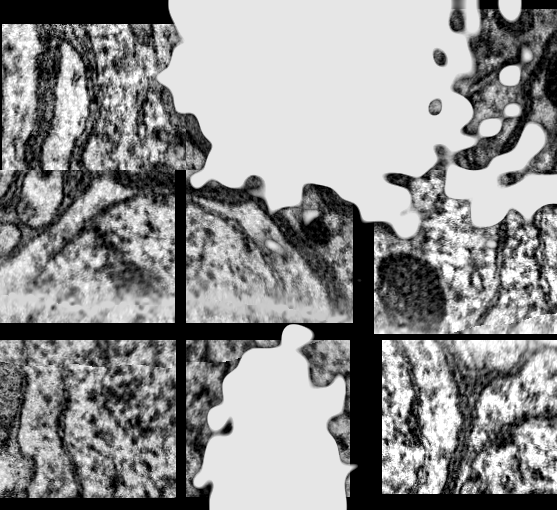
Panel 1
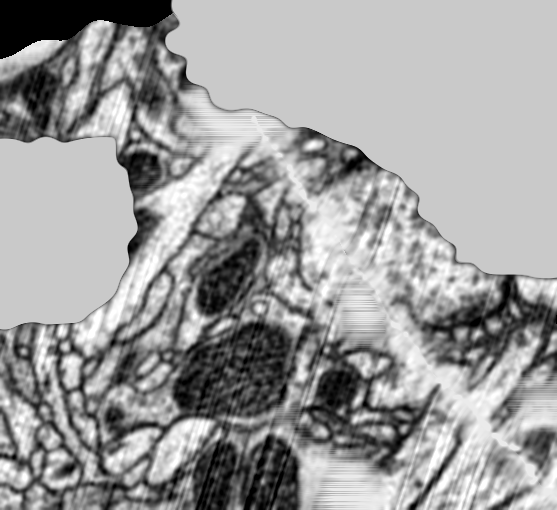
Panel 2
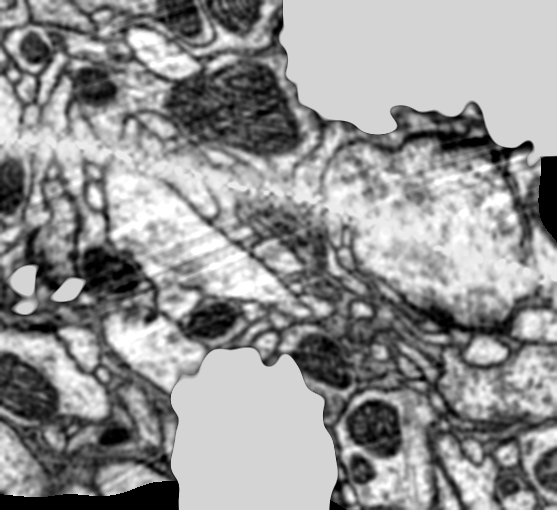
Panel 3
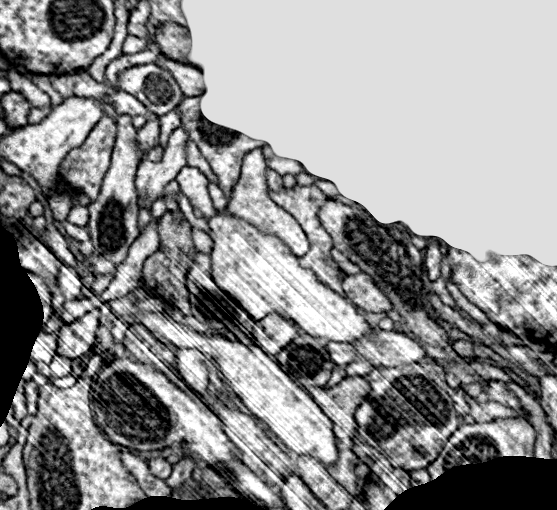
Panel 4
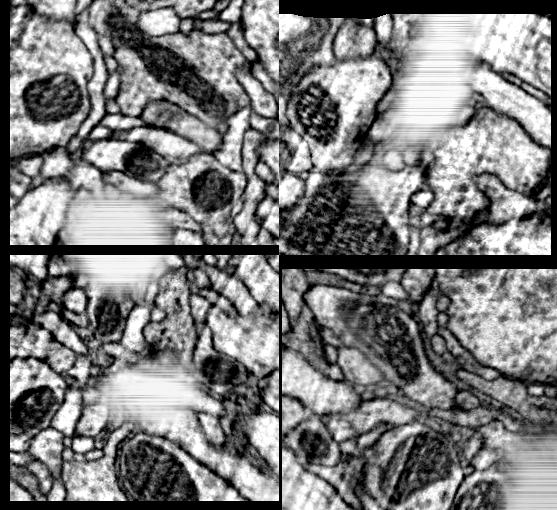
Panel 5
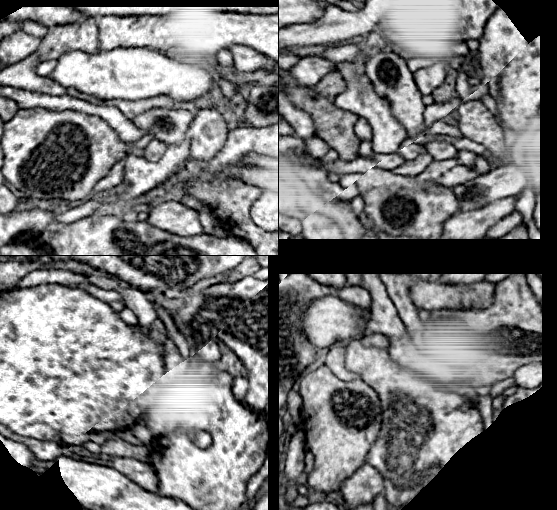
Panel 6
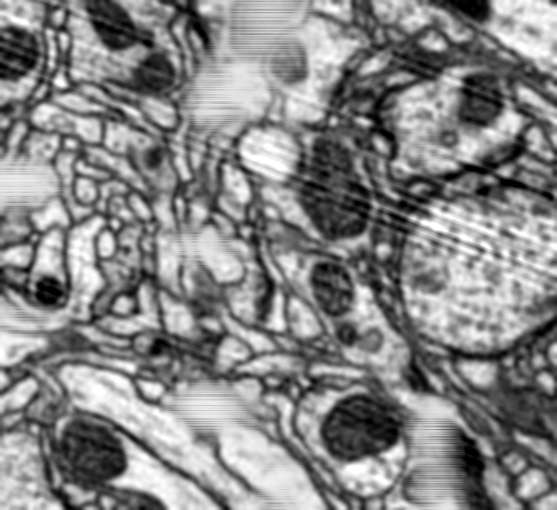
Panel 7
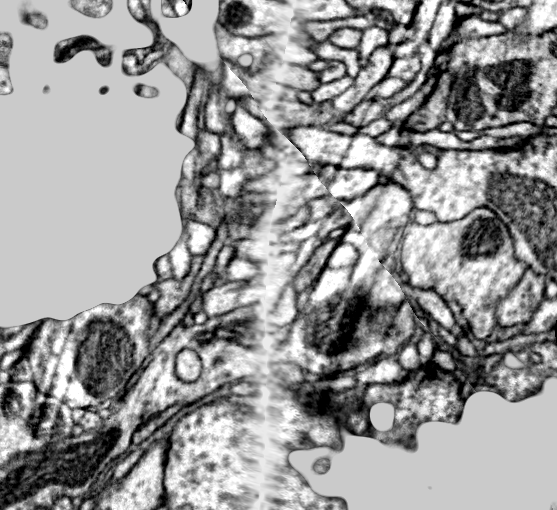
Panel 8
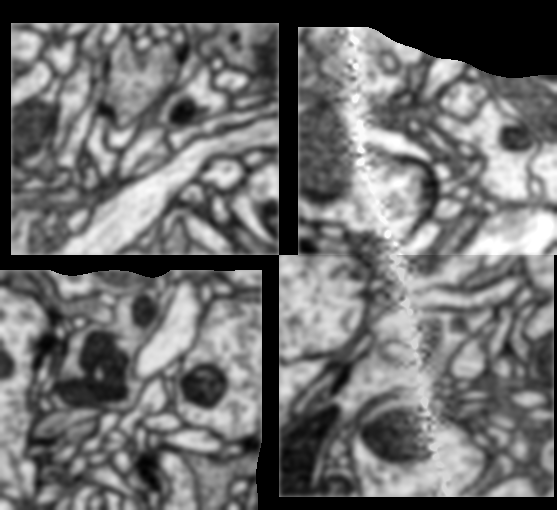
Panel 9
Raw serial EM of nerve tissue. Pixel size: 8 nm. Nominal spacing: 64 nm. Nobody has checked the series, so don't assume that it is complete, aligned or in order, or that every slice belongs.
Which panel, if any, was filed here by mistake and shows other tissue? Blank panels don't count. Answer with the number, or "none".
1

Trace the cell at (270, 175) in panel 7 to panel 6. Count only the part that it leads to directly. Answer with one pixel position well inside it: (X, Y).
(326, 319)

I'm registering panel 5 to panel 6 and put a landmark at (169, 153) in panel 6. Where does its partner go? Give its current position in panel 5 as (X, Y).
(325, 420)

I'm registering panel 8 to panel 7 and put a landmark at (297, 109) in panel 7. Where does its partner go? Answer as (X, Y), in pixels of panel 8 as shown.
(426, 247)

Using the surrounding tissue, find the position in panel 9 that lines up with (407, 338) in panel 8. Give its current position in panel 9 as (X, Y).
(461, 212)

